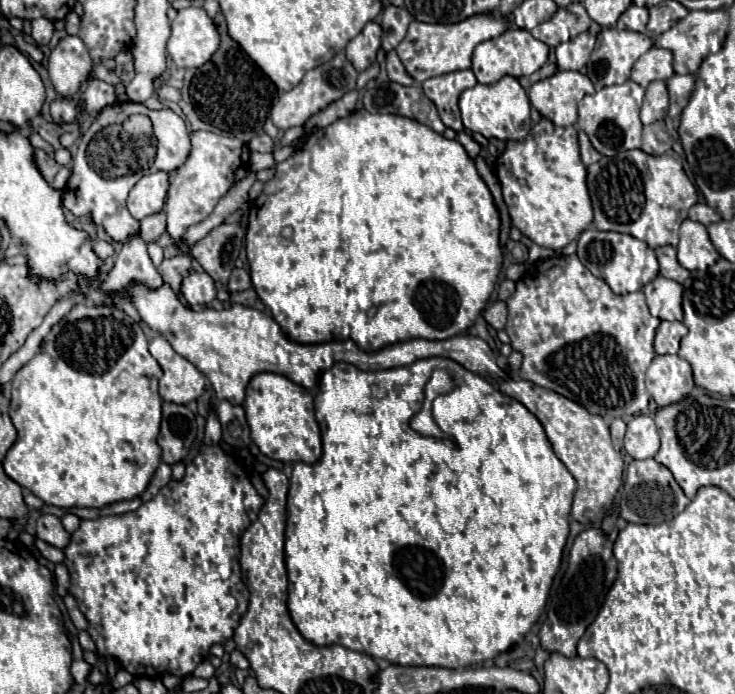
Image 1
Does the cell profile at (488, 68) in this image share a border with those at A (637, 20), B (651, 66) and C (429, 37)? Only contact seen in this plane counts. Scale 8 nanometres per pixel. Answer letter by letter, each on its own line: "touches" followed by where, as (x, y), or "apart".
A: apart
B: apart
C: touches (485, 41)

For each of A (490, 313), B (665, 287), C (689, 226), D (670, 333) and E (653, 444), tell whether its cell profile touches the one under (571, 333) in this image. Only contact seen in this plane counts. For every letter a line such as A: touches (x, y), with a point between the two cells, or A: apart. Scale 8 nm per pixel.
A: touches (506, 314)
B: touches (648, 307)
C: apart
D: touches (654, 337)
E: touches (636, 414)

